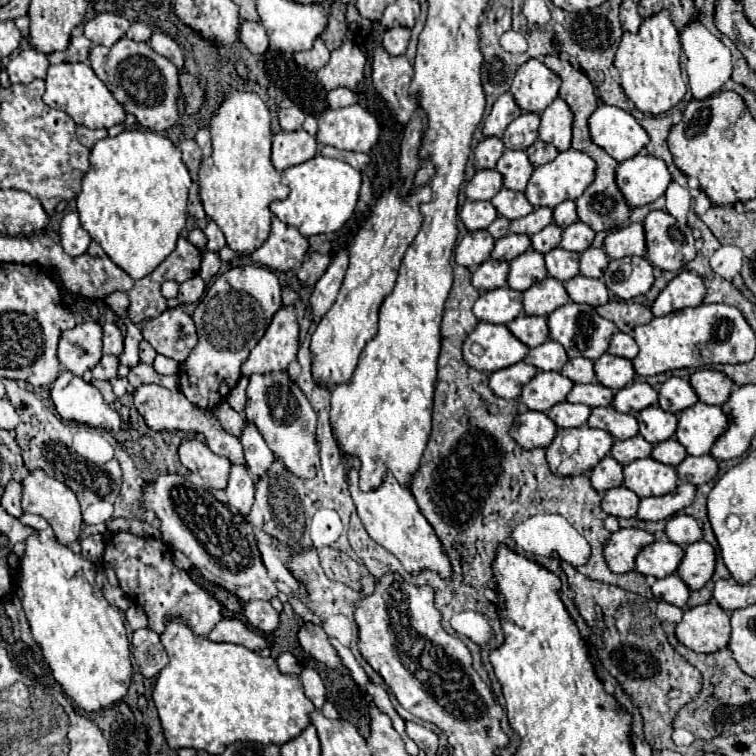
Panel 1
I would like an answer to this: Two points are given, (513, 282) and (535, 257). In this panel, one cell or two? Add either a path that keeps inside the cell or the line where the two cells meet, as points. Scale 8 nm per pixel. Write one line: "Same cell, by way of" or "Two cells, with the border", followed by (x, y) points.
Same cell, by way of (513, 276)

